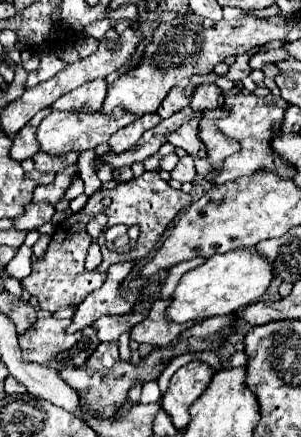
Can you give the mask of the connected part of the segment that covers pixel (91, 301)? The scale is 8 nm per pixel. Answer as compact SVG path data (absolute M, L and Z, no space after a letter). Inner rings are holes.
M117 263L107 271L107 281L93 293L81 301L77 307L71 325L67 327L67 333L75 333L97 321L105 315L127 315L137 299L137 293L119 293L119 283L129 275L133 263Z

